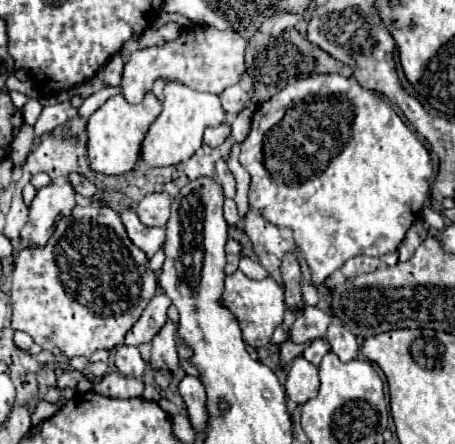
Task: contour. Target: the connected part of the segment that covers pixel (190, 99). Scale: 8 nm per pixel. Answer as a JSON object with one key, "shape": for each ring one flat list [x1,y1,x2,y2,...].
{"shape":[[168,82,164,86,164,110,150,126,144,144,142,144,142,160,148,166,172,166,188,160,200,146,202,134,208,126,218,126,226,122,226,112,222,110,220,98,210,92,190,90,188,86]]}

